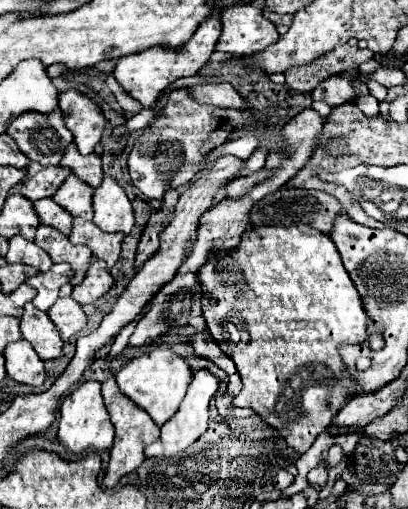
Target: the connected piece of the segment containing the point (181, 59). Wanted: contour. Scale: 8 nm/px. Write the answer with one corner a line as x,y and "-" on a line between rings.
209,16
207,20
203,20
197,28
197,32
191,36
191,40
181,46
179,50
161,50
161,48
149,48
145,52
139,54
129,54
117,60
117,66
113,70
115,80
119,82
119,86
139,104
143,106
153,106
153,102
157,100
157,96
177,78
183,76
193,76
197,74
199,68
205,66
205,62
209,60
211,52
215,50
215,42
221,34
221,22
217,16

